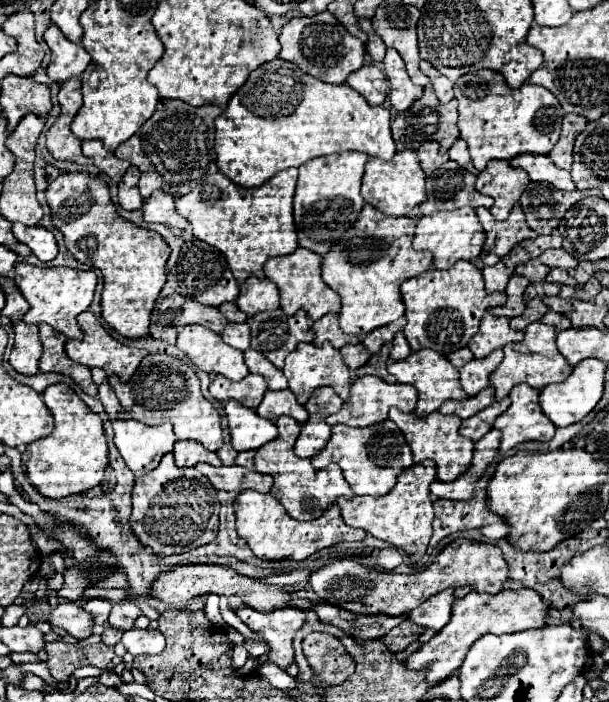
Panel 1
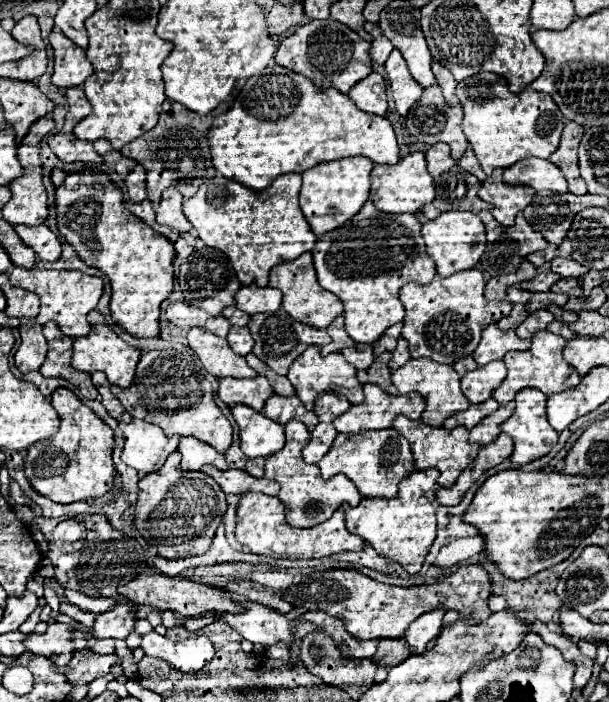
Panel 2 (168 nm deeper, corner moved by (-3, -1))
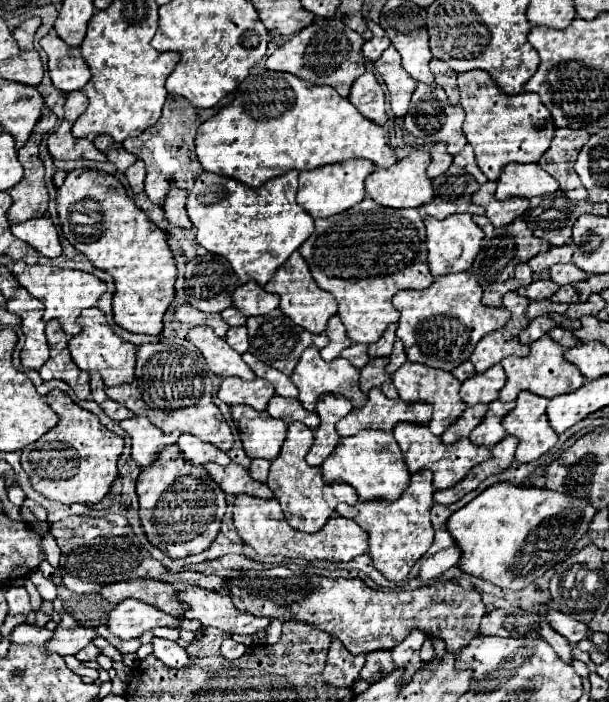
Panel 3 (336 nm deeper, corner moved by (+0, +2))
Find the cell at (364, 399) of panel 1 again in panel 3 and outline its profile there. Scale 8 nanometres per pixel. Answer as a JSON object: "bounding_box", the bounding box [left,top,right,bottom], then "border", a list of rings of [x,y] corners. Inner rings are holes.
{"bounding_box":[336,389,432,437],"border":[[[380,389],[368,391],[368,403],[352,409],[338,425],[336,431],[342,437],[354,435],[362,429],[384,429],[392,431],[398,421],[428,423],[432,417],[432,405],[416,401],[406,403],[402,399],[388,399]]]}

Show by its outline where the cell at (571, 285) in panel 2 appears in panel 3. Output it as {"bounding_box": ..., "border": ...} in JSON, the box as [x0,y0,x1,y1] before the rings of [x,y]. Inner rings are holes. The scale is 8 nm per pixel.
{"bounding_box":[552,285,578,303],"border":[[[564,285],[556,291],[556,295],[552,297],[552,301],[560,301],[560,303],[576,303],[578,301],[578,293],[572,285]]]}

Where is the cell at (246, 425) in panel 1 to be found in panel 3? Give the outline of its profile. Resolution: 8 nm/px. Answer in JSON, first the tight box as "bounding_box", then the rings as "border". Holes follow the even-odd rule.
{"bounding_box":[230,405,286,459],"border":[[[234,405],[230,411],[240,431],[246,455],[250,459],[276,459],[286,439],[286,423],[270,417],[266,411],[256,411],[248,405]]]}

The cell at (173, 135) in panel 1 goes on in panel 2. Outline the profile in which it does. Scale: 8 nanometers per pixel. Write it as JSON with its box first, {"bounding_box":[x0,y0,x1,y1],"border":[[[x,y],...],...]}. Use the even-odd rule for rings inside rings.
{"bounding_box":[121,102,219,204],"border":[[[167,102],[157,126],[143,134],[139,140],[133,140],[131,144],[125,144],[121,148],[123,156],[131,156],[133,160],[137,160],[145,172],[147,172],[147,198],[153,204],[161,202],[161,192],[169,186],[177,188],[185,198],[191,198],[197,188],[213,178],[217,172],[211,164],[211,152],[209,152],[209,144],[207,144],[207,130],[211,128],[213,118],[219,114],[219,110],[213,110],[207,116],[199,116],[197,112],[191,112],[189,108],[177,104],[177,102]]]}

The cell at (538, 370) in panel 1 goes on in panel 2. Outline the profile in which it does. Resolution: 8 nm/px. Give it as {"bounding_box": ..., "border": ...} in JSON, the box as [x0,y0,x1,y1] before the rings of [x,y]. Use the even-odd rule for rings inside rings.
{"bounding_box":[495,330,581,404],"border":[[[549,330],[537,332],[531,338],[531,348],[527,352],[507,352],[507,356],[503,358],[505,366],[507,366],[507,378],[503,380],[503,384],[495,390],[495,400],[499,404],[507,404],[515,398],[515,394],[523,388],[537,388],[541,390],[545,396],[569,390],[573,386],[577,386],[581,382],[579,374],[575,372],[575,368],[571,368],[565,360],[563,360],[563,348],[565,348],[565,338],[551,334]]]}

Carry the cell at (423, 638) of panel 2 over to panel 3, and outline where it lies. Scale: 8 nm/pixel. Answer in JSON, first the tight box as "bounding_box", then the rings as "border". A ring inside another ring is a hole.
{"bounding_box":[392,631,426,681],"border":[[[412,631],[400,645],[396,645],[396,649],[392,649],[392,659],[396,667],[406,671],[404,681],[410,681],[414,671],[420,669],[420,647],[424,639],[426,639],[426,633]]]}

